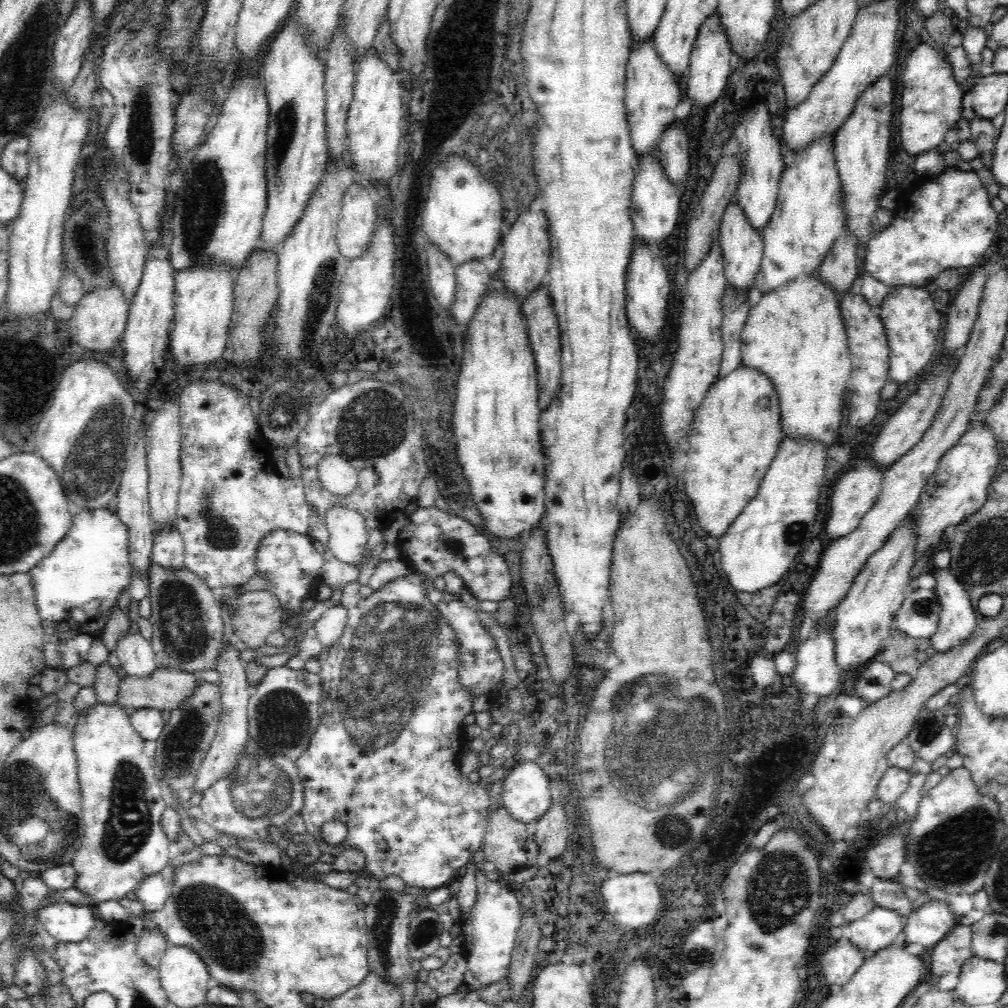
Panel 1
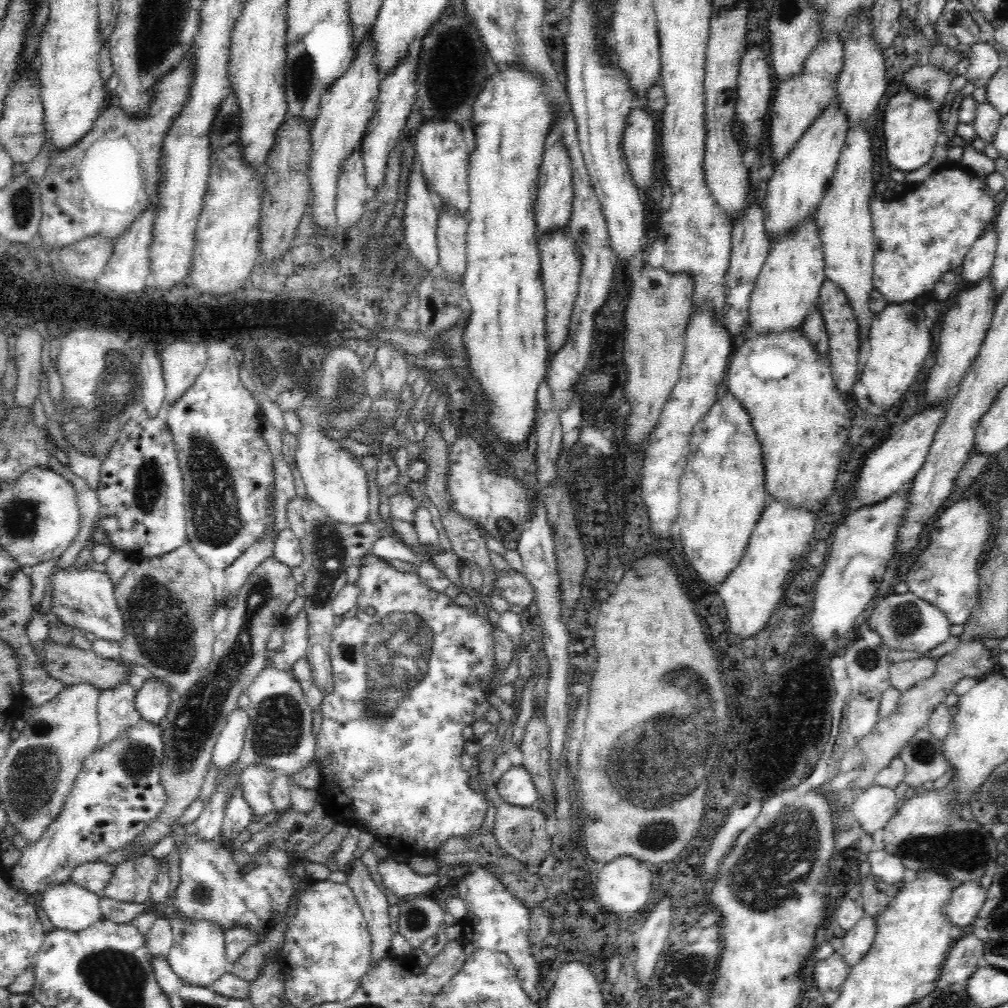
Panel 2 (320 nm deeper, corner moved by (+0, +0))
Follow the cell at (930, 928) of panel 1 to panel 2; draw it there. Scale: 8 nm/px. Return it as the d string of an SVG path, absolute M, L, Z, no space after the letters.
M973 880L960 882L953 890L950 904L944 908L954 926L966 927L979 916L987 899L987 889Z

